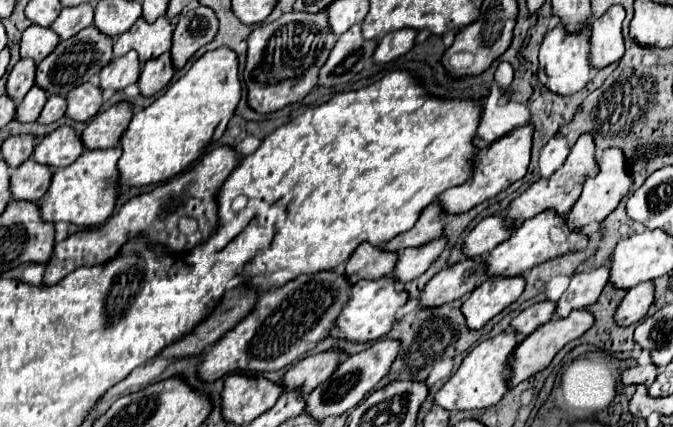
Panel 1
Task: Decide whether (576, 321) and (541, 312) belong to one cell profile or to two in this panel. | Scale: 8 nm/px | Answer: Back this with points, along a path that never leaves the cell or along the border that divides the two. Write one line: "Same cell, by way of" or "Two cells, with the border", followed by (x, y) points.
Two cells, with the border (521, 339), (533, 335), (533, 332), (538, 331), (543, 324), (546, 324), (555, 316)

